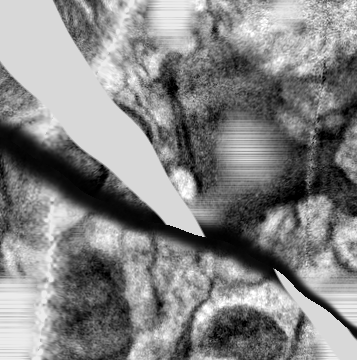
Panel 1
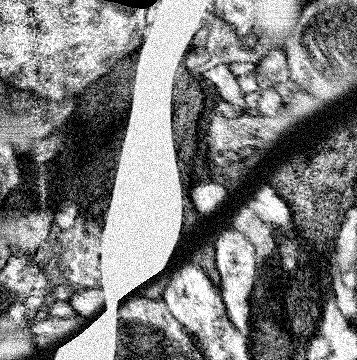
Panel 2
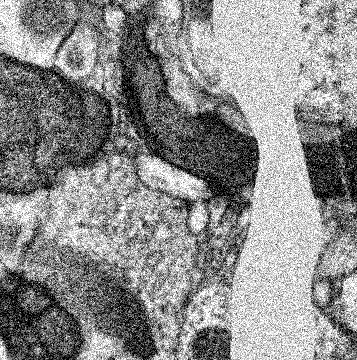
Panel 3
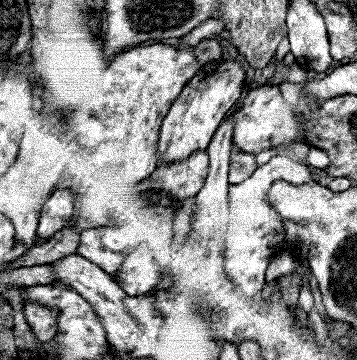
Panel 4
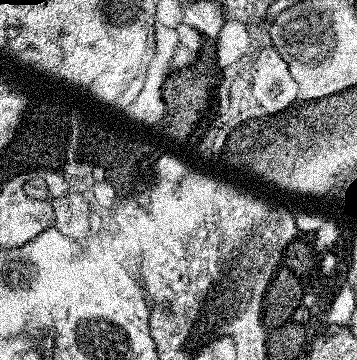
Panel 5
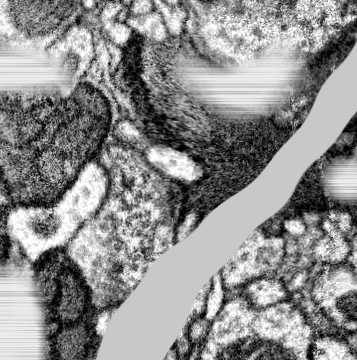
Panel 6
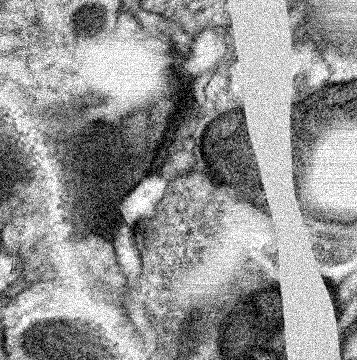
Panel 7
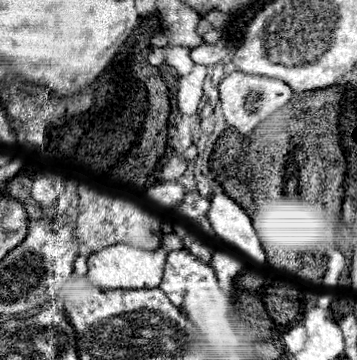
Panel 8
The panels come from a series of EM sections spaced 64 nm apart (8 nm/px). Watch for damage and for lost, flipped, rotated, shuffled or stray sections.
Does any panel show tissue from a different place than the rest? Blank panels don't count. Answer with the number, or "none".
4

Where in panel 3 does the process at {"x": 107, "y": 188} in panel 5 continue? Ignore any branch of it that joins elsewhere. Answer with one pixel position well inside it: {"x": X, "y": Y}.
{"x": 245, "y": 218}

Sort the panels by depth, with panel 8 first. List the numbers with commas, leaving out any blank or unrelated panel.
8, 2, 1, 6, 7, 5, 3

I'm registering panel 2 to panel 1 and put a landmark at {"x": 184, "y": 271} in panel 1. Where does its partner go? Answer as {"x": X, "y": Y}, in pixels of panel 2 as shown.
{"x": 191, "y": 279}

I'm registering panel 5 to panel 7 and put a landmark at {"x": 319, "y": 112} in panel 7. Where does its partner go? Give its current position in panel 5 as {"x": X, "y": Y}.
{"x": 298, "y": 135}

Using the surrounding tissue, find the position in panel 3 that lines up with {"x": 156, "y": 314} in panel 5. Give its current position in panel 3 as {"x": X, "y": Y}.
{"x": 173, "y": 317}

